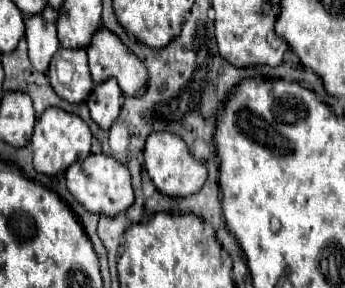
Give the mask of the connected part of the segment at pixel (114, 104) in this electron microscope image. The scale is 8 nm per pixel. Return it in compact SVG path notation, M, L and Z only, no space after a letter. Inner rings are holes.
M105 80L101 84L95 84L93 94L87 98L87 106L91 110L91 118L99 128L109 130L115 118L121 110L121 90L115 80Z

